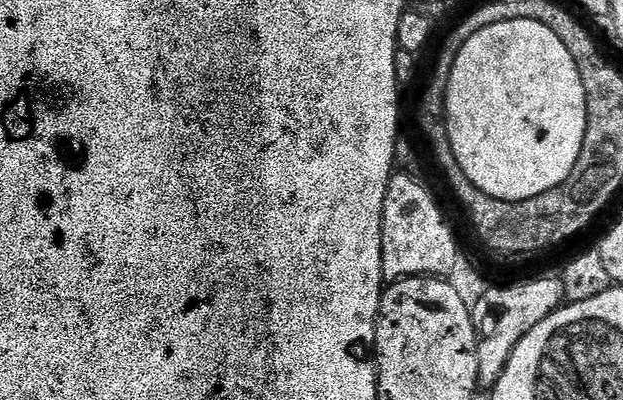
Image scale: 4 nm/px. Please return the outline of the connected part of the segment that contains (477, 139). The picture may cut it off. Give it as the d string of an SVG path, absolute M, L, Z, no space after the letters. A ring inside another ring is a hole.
M519 19L507 23L495 23L467 39L455 59L455 63L449 68L449 86L445 89L445 129L449 133L449 142L453 152L453 160L459 163L459 167L471 179L479 191L491 195L496 201L522 201L531 199L535 195L543 195L571 175L575 163L579 159L579 151L583 151L583 139L587 131L587 95L583 91L583 79L579 79L579 67L575 59L571 59L571 51L563 47L563 39L551 31L551 27L543 27L543 23L535 23L531 19Z

